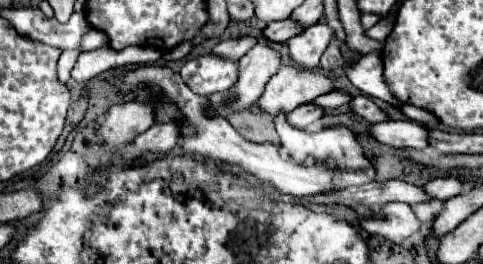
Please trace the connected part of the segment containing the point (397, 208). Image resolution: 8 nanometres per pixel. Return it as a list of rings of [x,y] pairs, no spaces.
[[[387,203],[383,207],[385,219],[361,219],[361,227],[371,235],[381,235],[393,243],[403,243],[421,229],[421,221],[415,217],[407,203]]]

